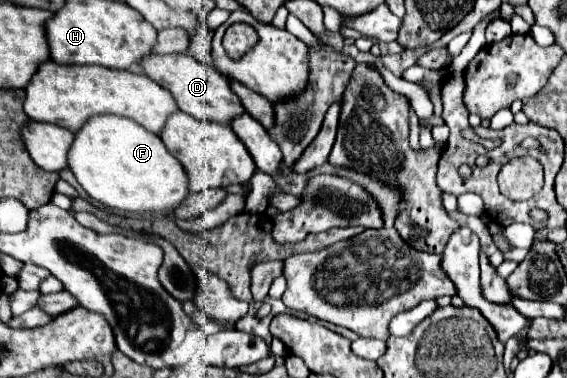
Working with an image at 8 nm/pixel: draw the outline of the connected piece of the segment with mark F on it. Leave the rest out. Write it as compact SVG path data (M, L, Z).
M97 114L91 116L73 136L73 144L67 152L67 168L93 200L125 212L171 212L187 198L189 190L181 162L169 154L157 134L141 128L135 120L117 114Z

